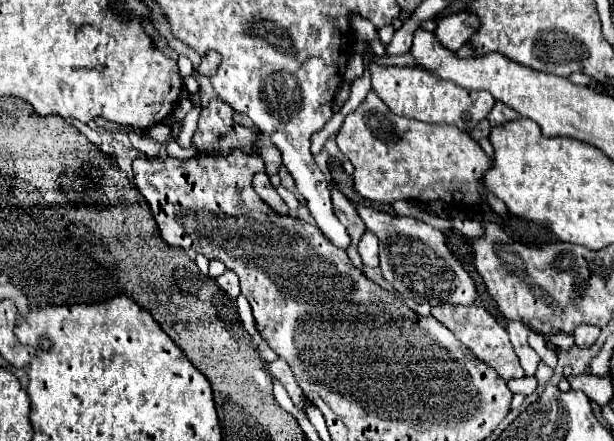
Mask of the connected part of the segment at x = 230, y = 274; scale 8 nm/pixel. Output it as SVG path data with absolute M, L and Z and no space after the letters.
M224 271L220 277L216 277L216 283L218 283L230 297L238 297L238 295L240 295L238 275L234 275L234 271Z

